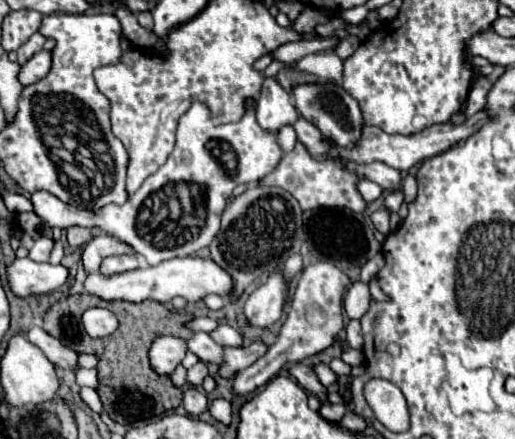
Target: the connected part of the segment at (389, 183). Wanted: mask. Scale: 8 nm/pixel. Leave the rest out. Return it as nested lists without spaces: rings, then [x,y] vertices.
[[[351,162],[349,168],[355,170],[357,174],[361,174],[361,176],[365,176],[365,178],[377,182],[377,184],[383,186],[385,190],[391,190],[391,192],[393,192],[393,190],[401,190],[401,172],[395,170],[395,168],[391,168],[391,166],[387,166],[387,164],[373,162],[373,164],[363,164],[363,166],[359,166],[359,164]]]

